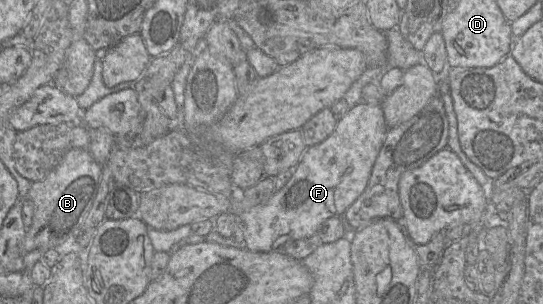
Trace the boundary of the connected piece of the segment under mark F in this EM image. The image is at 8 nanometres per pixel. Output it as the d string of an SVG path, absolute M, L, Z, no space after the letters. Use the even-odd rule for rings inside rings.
M360 101L351 106L325 140L306 148L293 175L280 190L275 191L265 204L254 206L237 216L245 225L244 247L253 252L282 250L287 242L310 237L316 234L325 220L345 213L366 188L388 129L380 104Z

